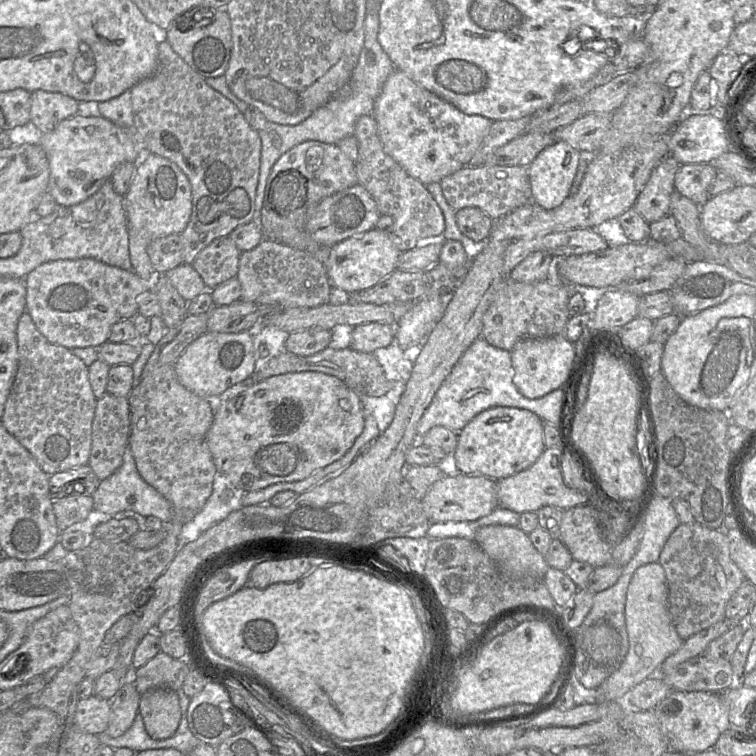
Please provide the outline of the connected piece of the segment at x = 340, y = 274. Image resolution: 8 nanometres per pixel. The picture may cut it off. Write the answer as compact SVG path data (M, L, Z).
M374 228L331 247L324 267L333 289L343 296L349 296L376 286L393 273L400 254L391 233Z

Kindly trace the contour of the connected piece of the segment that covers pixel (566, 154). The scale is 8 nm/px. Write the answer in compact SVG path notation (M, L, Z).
M555 141L544 148L527 167L531 200L551 210L570 194L576 175L579 151L565 141Z

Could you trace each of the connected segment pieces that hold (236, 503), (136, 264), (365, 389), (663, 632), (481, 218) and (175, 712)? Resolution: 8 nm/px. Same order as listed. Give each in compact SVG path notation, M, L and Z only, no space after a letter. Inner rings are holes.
M216 472L213 490L205 505L182 526L179 549L198 539L202 533L224 520L231 512L242 508L241 493L247 492L237 491Z
M145 154L136 165L136 171L124 196L129 237L129 255L132 271L146 282L152 282L157 274L147 253L148 246L156 239L171 234L181 234L187 227L192 212L192 193L189 180L173 162L158 155Z
M327 347L326 349L307 357L298 356L288 351L284 351L279 356L271 359L267 364L264 364L254 374L253 379L248 377L247 386L250 387L254 383L272 376L286 373L314 371L337 377L350 388L354 389L359 395L380 397L385 395L391 389L391 384L384 378L383 372L373 356L375 356L375 354L362 353L351 348L335 350Z
M659 562L637 568L628 586L625 603L625 622L628 634L628 652L621 666L591 693L588 699L599 702L623 702L630 691L644 680L656 675L666 658L684 643L678 635L668 609L668 583Z
M466 207L455 212L459 230L474 245L483 245L488 239L493 220L482 210Z
M161 687L147 690L140 696L139 713L151 738L163 740L171 737L181 718L176 691Z

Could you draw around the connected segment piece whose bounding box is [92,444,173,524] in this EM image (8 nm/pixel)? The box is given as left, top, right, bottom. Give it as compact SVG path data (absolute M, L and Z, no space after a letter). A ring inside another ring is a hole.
M129 444L123 455L122 465L109 477L100 481L92 497L94 509L109 515L130 510L144 517L155 516L161 519L164 524L173 519L173 508L170 502L140 476Z

